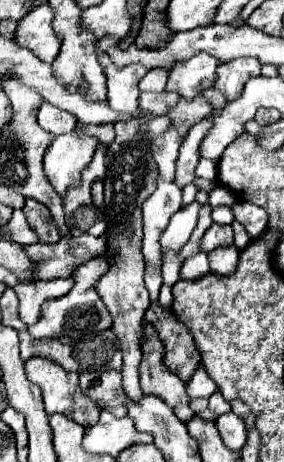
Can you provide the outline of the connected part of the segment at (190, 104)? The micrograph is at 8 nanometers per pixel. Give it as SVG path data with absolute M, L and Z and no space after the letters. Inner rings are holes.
M194 97L194 99L180 99L178 105L168 113L168 117L172 119L172 125L178 127L178 137L186 137L190 127L196 125L198 121L206 119L208 115L212 115L212 105L202 97Z

